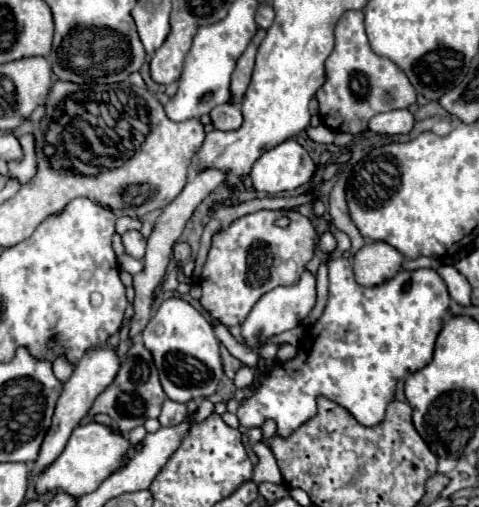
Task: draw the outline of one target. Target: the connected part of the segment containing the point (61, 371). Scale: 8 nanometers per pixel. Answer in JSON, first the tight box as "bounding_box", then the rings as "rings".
{"bounding_box":[52,358,72,382],"rings":[[[58,358],[58,360],[52,364],[52,368],[54,368],[54,376],[56,376],[60,382],[66,382],[66,380],[70,378],[70,374],[72,374],[72,364],[68,364],[64,358]]]}

